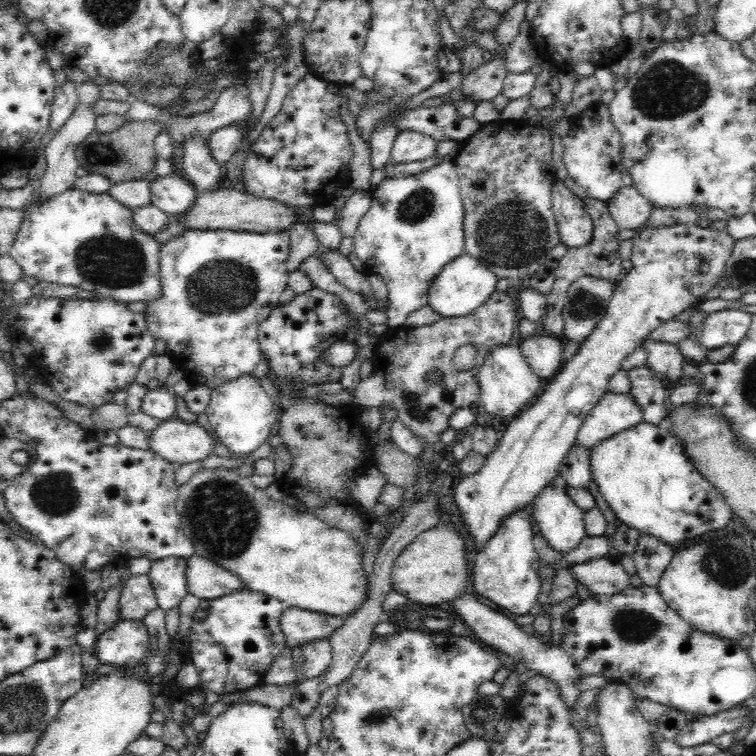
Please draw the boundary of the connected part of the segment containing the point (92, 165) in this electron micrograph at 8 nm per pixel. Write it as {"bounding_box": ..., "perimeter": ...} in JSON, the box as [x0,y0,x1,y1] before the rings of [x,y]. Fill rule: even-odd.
{"bounding_box":[75,121,164,185],"perimeter":[[[128,121],[118,131],[102,133],[94,130],[81,141],[75,151],[78,166],[88,173],[104,175],[111,185],[118,182],[140,180],[148,170],[153,170],[155,137],[164,130],[156,121]]]}

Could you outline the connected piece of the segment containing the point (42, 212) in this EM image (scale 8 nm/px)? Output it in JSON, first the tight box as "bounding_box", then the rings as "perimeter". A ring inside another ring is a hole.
{"bounding_box":[6,189,161,303],"perimeter":[[[65,189],[55,197],[34,206],[26,213],[6,251],[20,266],[23,276],[39,281],[81,288],[96,292],[97,298],[112,298],[123,303],[152,302],[161,292],[158,254],[161,245],[153,235],[142,232],[134,224],[131,208],[114,200],[108,192],[89,193],[79,189]]]}

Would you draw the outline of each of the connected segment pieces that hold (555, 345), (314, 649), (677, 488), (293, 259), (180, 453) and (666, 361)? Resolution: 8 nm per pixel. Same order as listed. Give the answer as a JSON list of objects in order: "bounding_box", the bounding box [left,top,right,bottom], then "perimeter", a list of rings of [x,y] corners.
[{"bounding_box":[517,332,564,382],"perimeter":[[[539,332],[522,338],[517,346],[534,374],[544,382],[561,370],[564,342],[559,337]]]},{"bounding_box":[297,639,332,681],"perimeter":[[[329,639],[306,643],[302,646],[302,654],[304,654],[304,662],[297,668],[298,677],[303,681],[312,681],[330,666],[332,649]]]},{"bounding_box":[590,420,733,546],"perimeter":[[[645,420],[636,426],[609,436],[590,453],[592,481],[616,519],[623,525],[652,535],[660,542],[674,546],[686,538],[700,536],[708,530],[728,525],[733,518],[726,499],[700,475],[684,454],[682,443],[671,435],[668,424],[650,424]]]},{"bounding_box":[286,220,321,273],"perimeter":[[[298,220],[288,228],[290,235],[290,252],[286,263],[286,270],[289,273],[296,271],[298,264],[306,260],[312,254],[319,254],[321,251],[313,230],[308,226],[309,221]]]},{"bounding_box":[146,419,212,466],"perimeter":[[[168,419],[146,432],[148,449],[176,466],[205,459],[212,453],[212,438],[198,423]]]},{"bounding_box":[644,341,686,387],"perimeter":[[[646,341],[644,348],[648,352],[647,365],[656,372],[661,380],[666,378],[667,381],[676,382],[675,387],[683,383],[682,367],[686,358],[676,345]]]}]

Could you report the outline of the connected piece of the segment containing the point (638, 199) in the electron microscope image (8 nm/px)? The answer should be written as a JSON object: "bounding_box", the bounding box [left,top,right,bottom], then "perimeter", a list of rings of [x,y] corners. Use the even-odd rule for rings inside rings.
{"bounding_box":[606,181,653,230],"perimeter":[[[628,181],[610,200],[606,201],[606,207],[616,227],[622,230],[632,230],[640,225],[645,226],[653,210],[653,205]]]}

